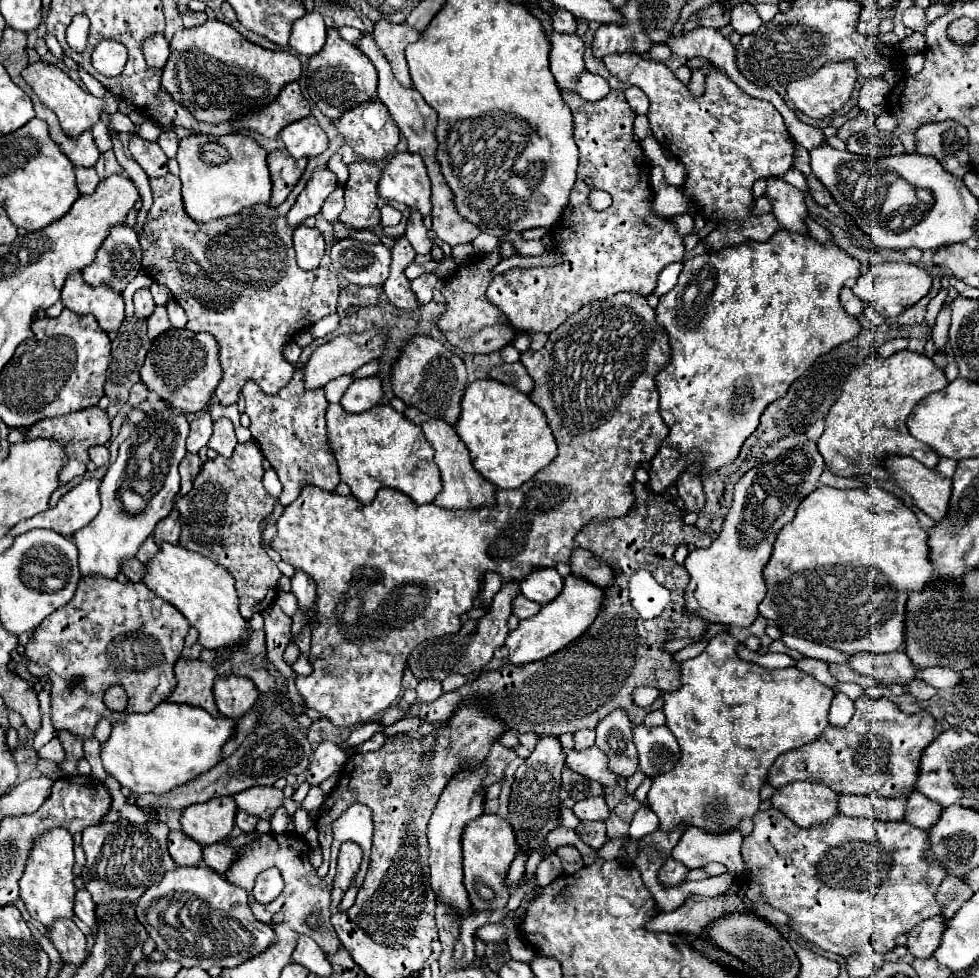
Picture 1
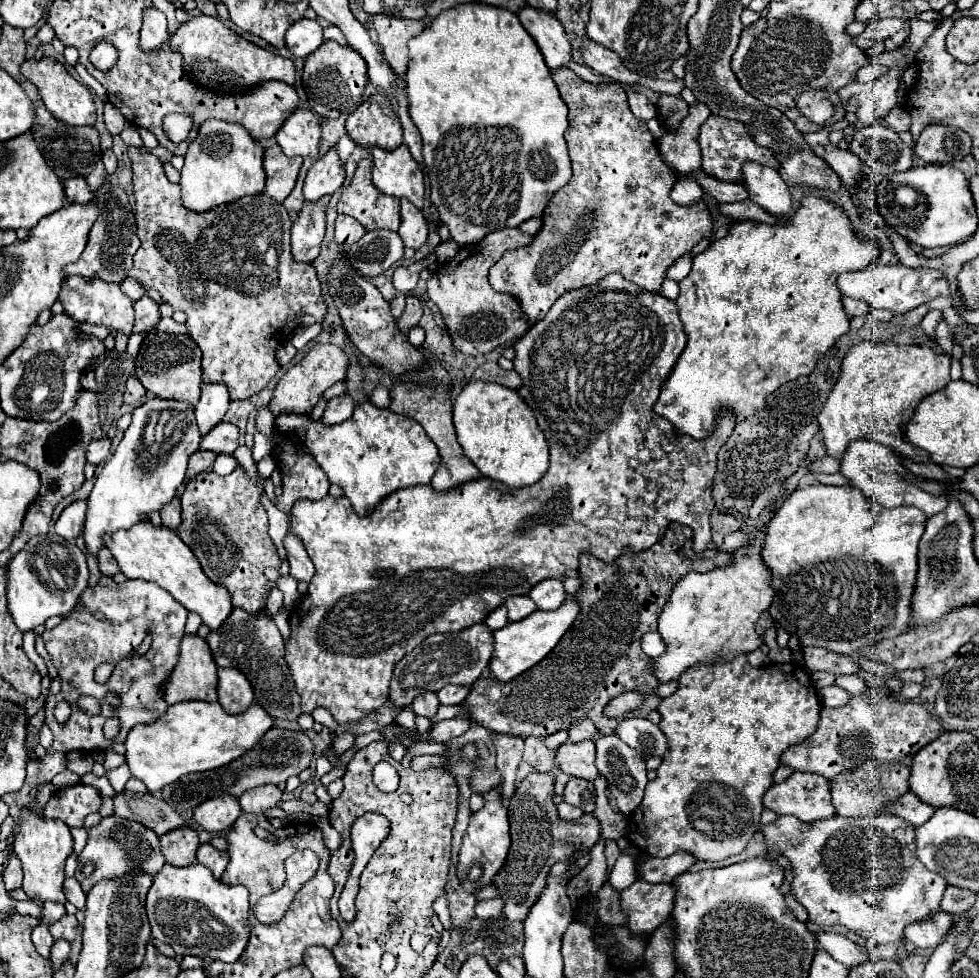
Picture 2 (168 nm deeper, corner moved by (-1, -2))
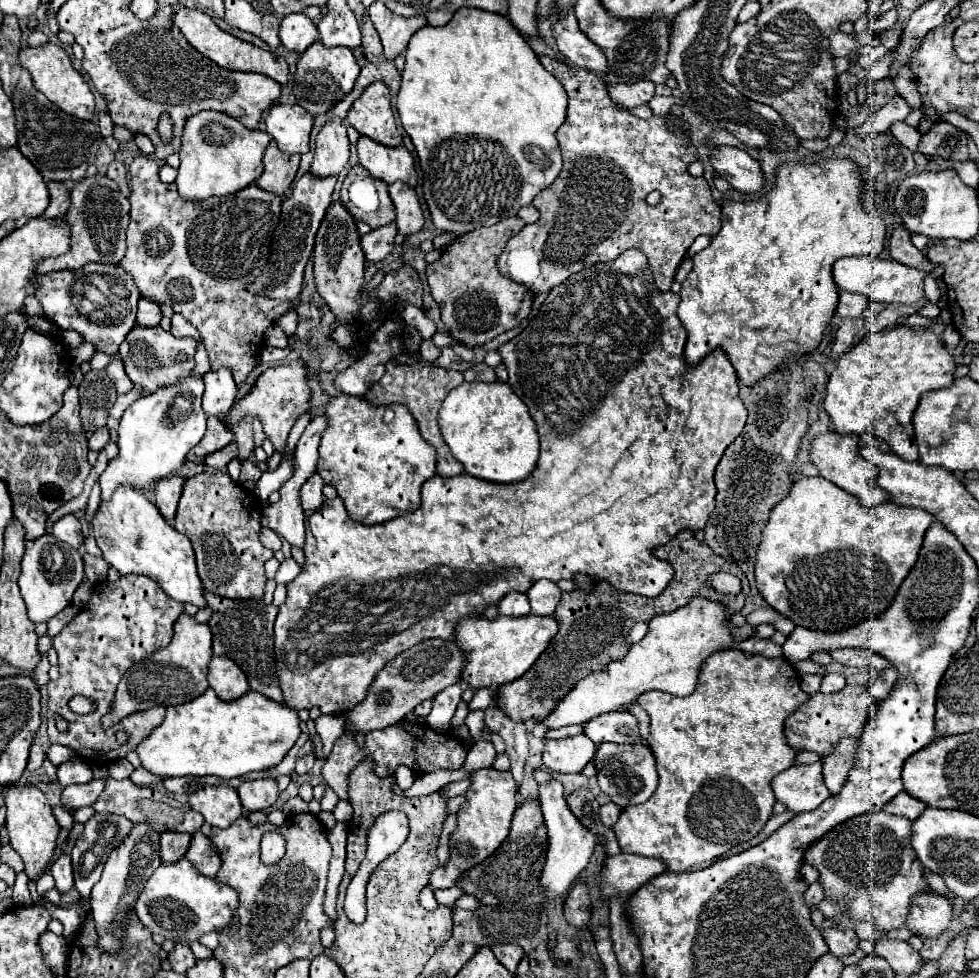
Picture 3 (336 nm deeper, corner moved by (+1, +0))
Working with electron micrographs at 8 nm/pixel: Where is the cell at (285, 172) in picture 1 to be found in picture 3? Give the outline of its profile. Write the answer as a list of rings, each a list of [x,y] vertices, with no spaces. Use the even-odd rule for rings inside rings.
[[[271,140],[265,150],[265,156],[263,156],[265,172],[255,180],[255,184],[263,190],[275,192],[277,196],[283,196],[289,190],[289,186],[297,174],[299,158],[301,156],[279,152],[277,144]]]

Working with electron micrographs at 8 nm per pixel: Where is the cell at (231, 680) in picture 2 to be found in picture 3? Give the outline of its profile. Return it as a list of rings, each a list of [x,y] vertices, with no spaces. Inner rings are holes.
[[[213,656],[207,670],[209,686],[217,692],[221,700],[237,700],[249,692],[249,682],[243,670],[227,656]]]

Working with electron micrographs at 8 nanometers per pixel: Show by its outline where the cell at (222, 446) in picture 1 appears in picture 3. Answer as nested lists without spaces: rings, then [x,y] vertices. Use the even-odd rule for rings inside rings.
[[[211,416],[207,420],[207,432],[203,436],[203,440],[187,454],[187,460],[193,462],[193,464],[205,464],[205,458],[221,448],[225,448],[229,442],[233,440],[233,434],[229,428],[225,428],[225,424]]]

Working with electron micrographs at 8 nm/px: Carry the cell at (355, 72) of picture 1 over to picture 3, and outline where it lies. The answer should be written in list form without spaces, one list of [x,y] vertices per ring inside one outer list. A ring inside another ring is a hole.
[[[321,42],[311,44],[299,58],[297,70],[295,70],[295,80],[293,80],[293,94],[299,102],[301,108],[307,108],[307,112],[315,114],[325,114],[331,110],[345,94],[351,92],[355,80],[359,76],[359,64],[349,48],[327,48]]]

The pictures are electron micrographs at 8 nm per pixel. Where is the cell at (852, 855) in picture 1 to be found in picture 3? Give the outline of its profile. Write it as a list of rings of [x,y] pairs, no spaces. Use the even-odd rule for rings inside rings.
[[[887,812],[865,814],[835,826],[823,840],[805,852],[805,862],[819,870],[825,900],[817,906],[837,920],[837,928],[855,928],[857,920],[871,918],[877,930],[893,930],[905,924],[911,898],[925,892],[923,866],[909,842],[911,820]]]

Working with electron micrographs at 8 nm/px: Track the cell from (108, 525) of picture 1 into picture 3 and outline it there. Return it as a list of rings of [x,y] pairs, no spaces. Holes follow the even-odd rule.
[[[199,376],[181,378],[173,386],[161,386],[157,392],[135,400],[119,422],[119,456],[109,462],[101,474],[101,500],[109,500],[115,488],[133,486],[149,492],[167,474],[179,470],[187,452],[199,444],[205,434],[207,414],[201,406],[203,380]]]

